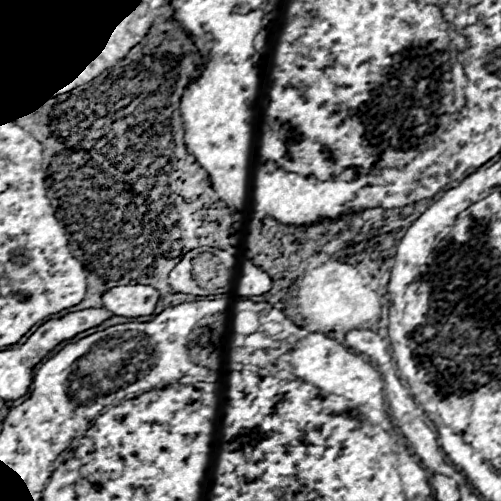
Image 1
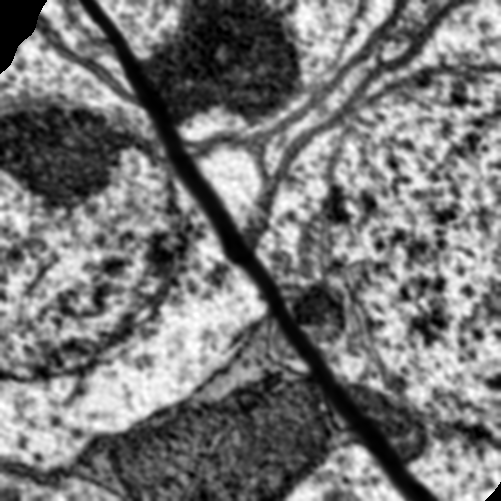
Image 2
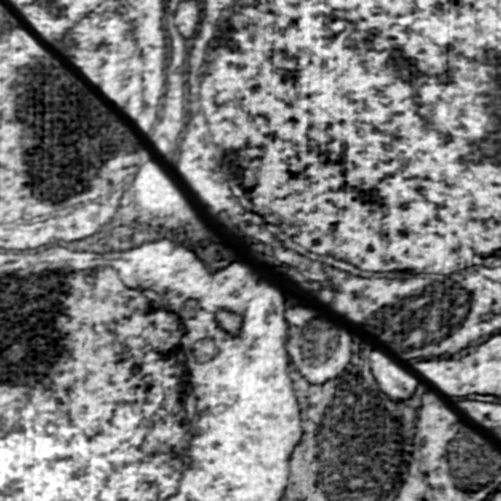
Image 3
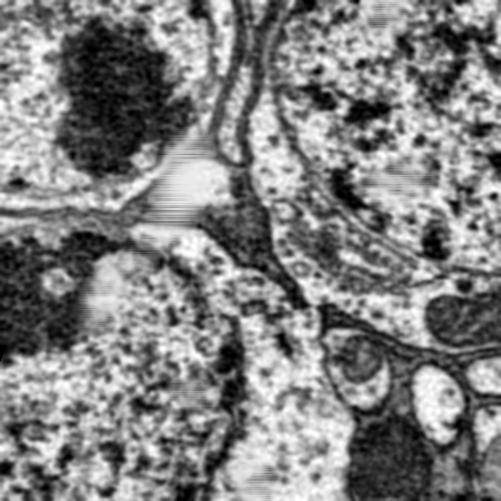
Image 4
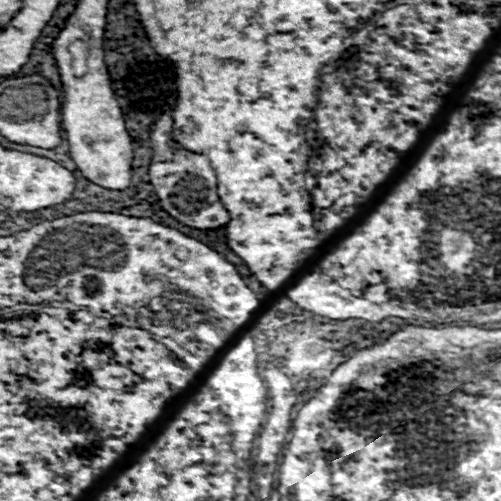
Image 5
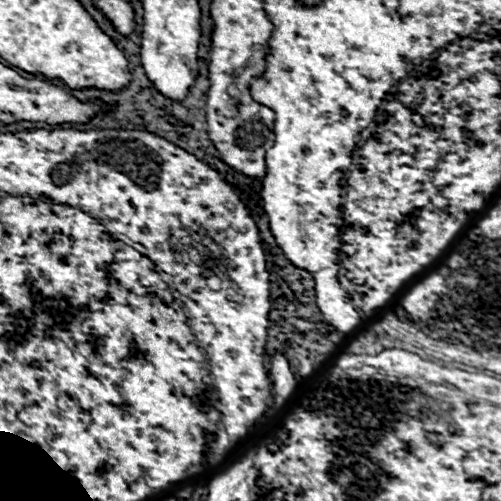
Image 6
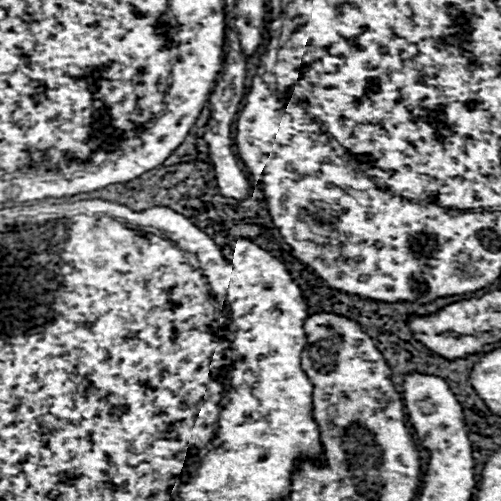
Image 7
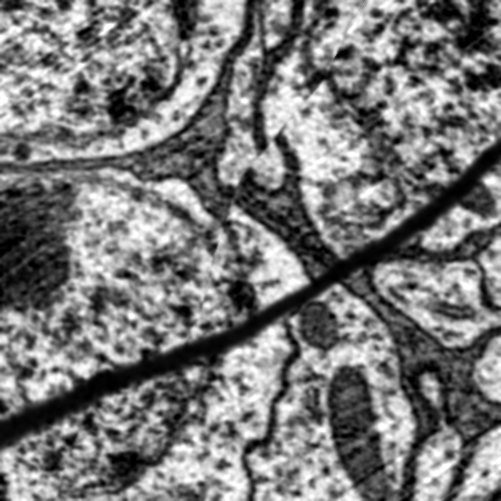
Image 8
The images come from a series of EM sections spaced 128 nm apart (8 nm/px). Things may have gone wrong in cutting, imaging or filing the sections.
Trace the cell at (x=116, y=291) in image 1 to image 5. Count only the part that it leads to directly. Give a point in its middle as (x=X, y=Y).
(x=90, y=115)

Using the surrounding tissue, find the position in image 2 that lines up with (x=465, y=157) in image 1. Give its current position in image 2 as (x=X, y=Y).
(x=98, y=97)

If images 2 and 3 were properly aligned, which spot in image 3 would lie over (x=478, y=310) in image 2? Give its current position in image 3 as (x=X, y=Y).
(x=417, y=171)

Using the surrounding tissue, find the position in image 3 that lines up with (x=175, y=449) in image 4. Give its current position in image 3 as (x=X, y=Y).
(x=140, y=469)

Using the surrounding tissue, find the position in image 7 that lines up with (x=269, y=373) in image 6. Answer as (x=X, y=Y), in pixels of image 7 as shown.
(x=237, y=158)

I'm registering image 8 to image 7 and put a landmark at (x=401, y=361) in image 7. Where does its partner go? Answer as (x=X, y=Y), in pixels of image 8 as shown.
(x=398, y=330)

